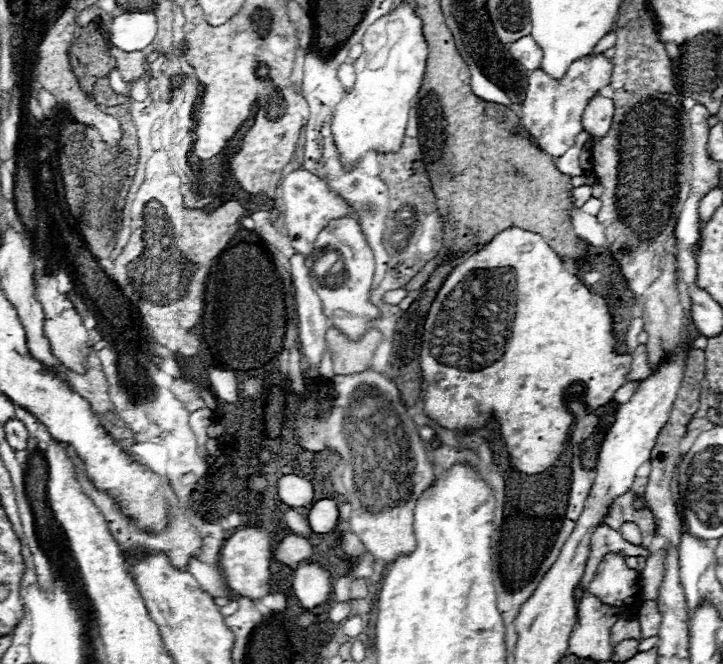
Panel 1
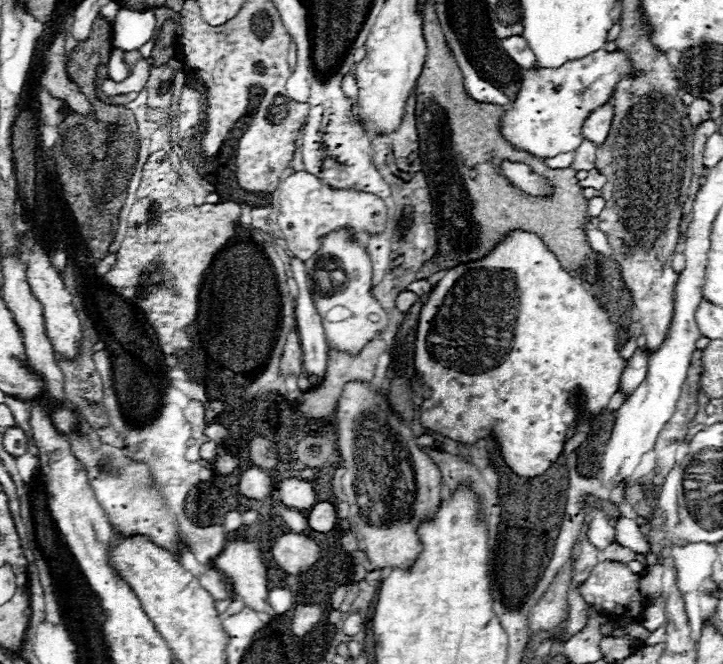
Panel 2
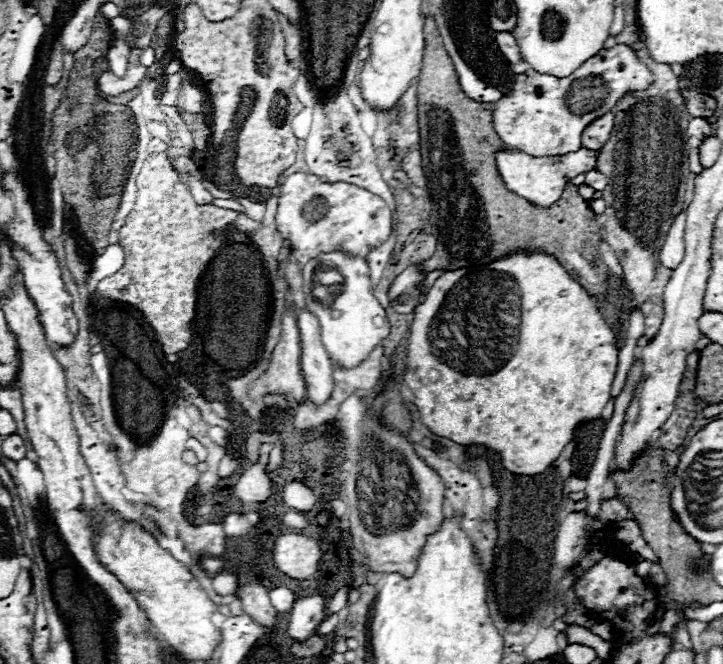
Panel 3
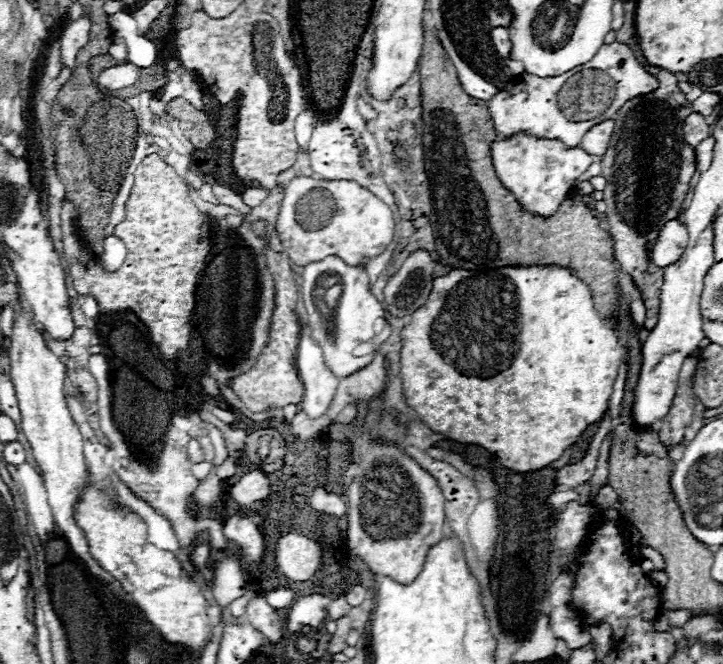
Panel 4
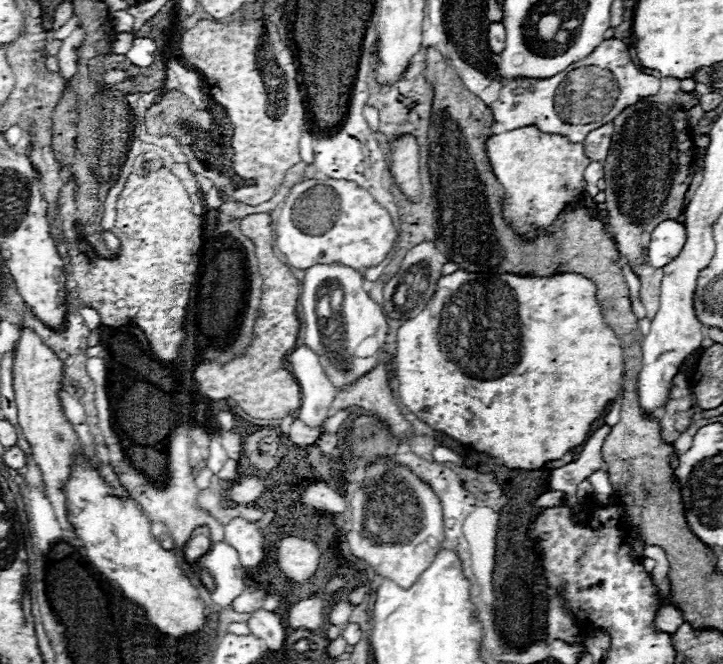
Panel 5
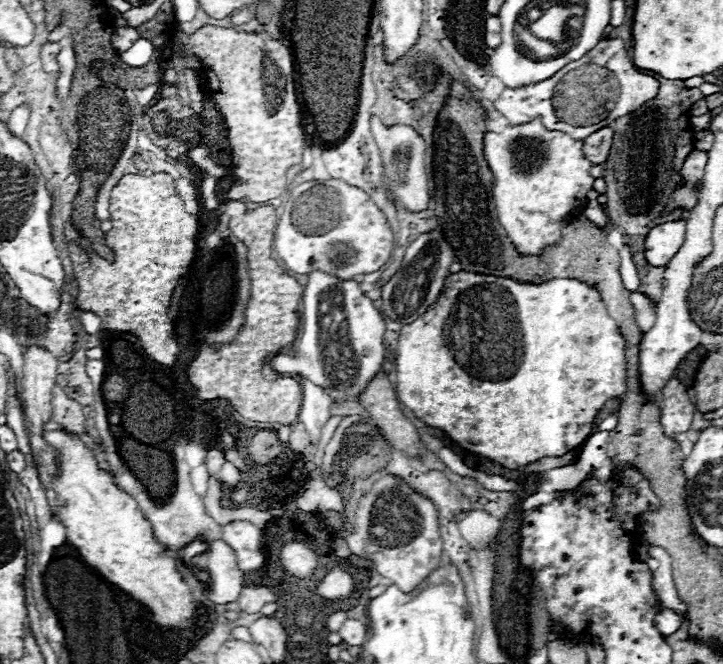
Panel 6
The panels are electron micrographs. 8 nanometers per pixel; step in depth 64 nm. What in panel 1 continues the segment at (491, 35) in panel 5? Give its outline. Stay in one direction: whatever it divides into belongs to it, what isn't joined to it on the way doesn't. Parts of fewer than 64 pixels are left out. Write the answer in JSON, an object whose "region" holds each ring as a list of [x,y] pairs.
{"region":[[[524,36],[524,38],[508,44],[508,50],[526,70],[538,70],[540,68],[542,50],[530,36]]]}

